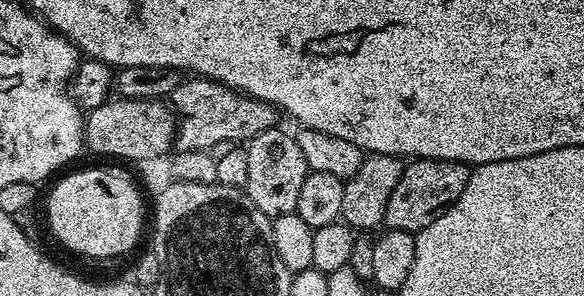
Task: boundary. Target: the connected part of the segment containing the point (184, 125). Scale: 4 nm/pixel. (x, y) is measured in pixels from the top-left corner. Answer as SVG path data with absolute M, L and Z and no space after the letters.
M191 76L180 81L177 89L169 95L169 106L177 119L177 133L174 138L174 145L180 151L210 151L213 147L222 147L224 144L246 144L252 138L257 137L261 132L272 129L275 122L281 118L280 111L267 102L262 102L256 98L248 98L245 94L240 94L237 90L232 90L230 86L222 86L220 82L213 82L210 78L202 76Z

